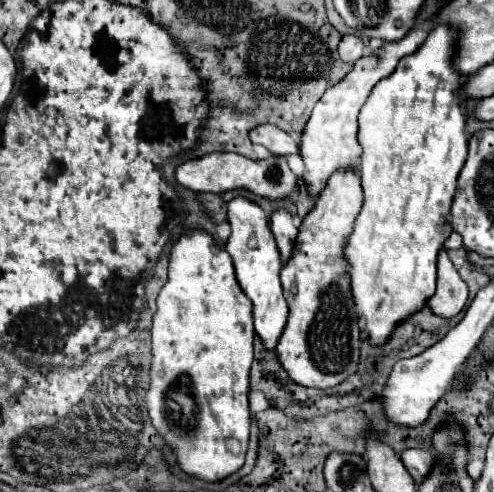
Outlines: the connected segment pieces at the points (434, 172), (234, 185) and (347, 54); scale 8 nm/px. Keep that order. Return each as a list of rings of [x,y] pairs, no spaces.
[[[436,25],[424,45],[414,55],[400,59],[396,71],[374,87],[370,99],[360,111],[358,139],[364,149],[360,165],[364,203],[352,233],[348,235],[344,257],[348,263],[346,271],[350,275],[352,297],[356,301],[356,315],[362,319],[362,329],[370,345],[388,341],[392,329],[404,321],[404,317],[418,313],[434,295],[436,259],[444,241],[452,233],[448,217],[452,197],[456,195],[456,179],[468,151],[468,139],[464,133],[466,115],[458,95],[454,95],[464,83],[464,77],[452,67],[454,41],[456,33],[448,25]]]
[[[212,153],[180,165],[176,169],[176,181],[196,193],[226,193],[232,189],[246,189],[268,201],[290,199],[298,189],[298,177],[290,171],[286,159],[274,155],[252,161],[238,153]]]
[[[344,35],[338,45],[340,59],[346,63],[356,63],[360,57],[364,57],[364,43],[356,35]]]

